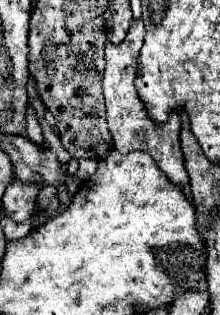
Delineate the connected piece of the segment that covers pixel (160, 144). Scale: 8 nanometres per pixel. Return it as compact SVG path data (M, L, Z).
M134 21L126 39L120 45L106 43L106 69L104 69L104 79L102 79L102 89L104 89L104 99L106 99L106 123L108 129L114 137L114 149L120 153L132 153L132 151L146 151L152 155L160 171L170 179L180 189L186 189L188 177L186 177L186 167L184 167L184 157L180 149L180 115L172 113L168 123L158 125L154 123L134 87L134 79L138 73L138 51L144 41L144 23Z

